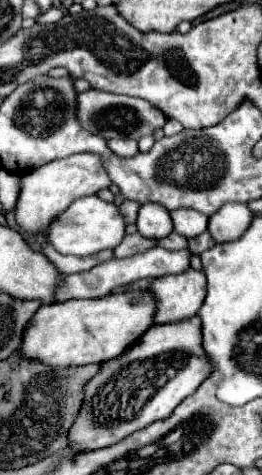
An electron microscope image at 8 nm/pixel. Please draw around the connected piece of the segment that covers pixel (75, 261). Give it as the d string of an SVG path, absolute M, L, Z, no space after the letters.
M42 244L40 252L62 272L62 274L74 274L74 272L82 272L82 270L90 270L92 266L104 262L104 260L110 260L112 258L112 250L102 250L98 254L92 254L92 256L86 256L86 258L74 258L74 256L62 256L58 254L54 248Z

